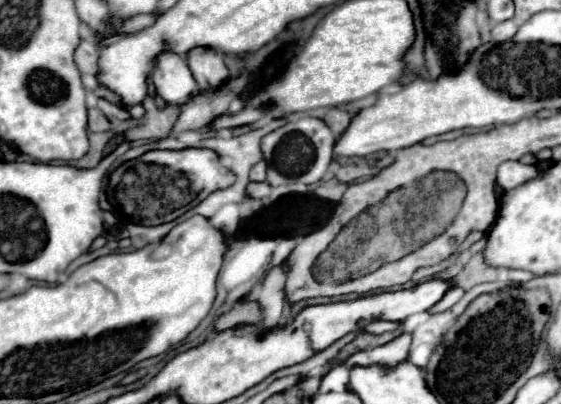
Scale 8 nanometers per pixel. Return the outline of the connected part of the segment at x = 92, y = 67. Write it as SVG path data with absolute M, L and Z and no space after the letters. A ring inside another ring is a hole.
M81 41L81 45L75 51L75 63L81 73L89 73L97 77L99 75L99 51L95 43Z

